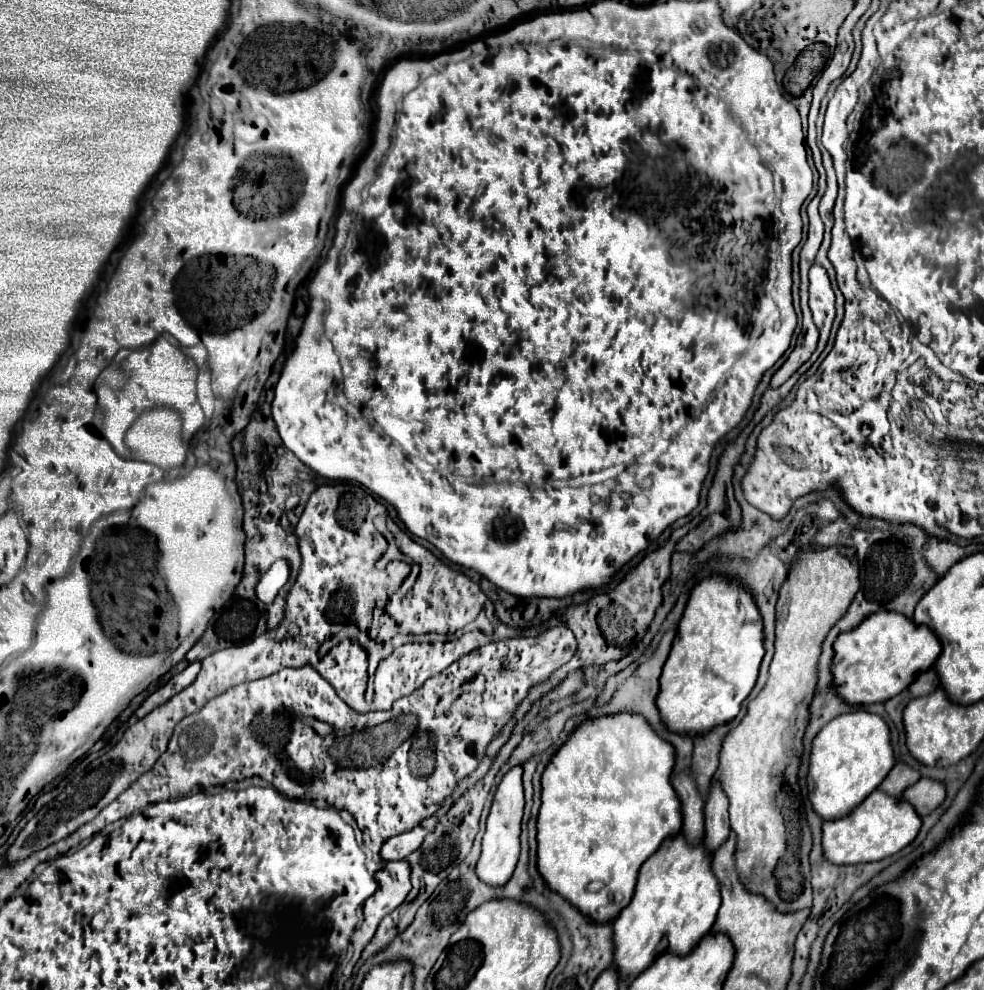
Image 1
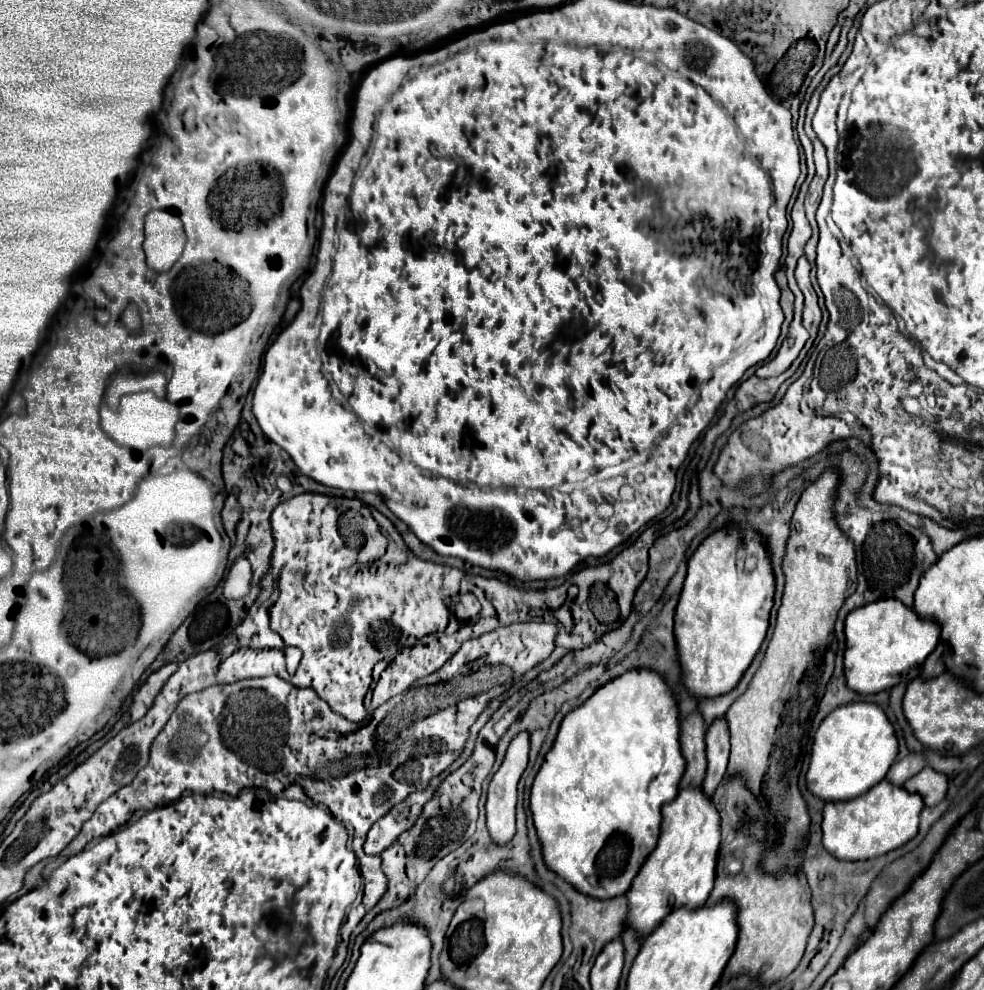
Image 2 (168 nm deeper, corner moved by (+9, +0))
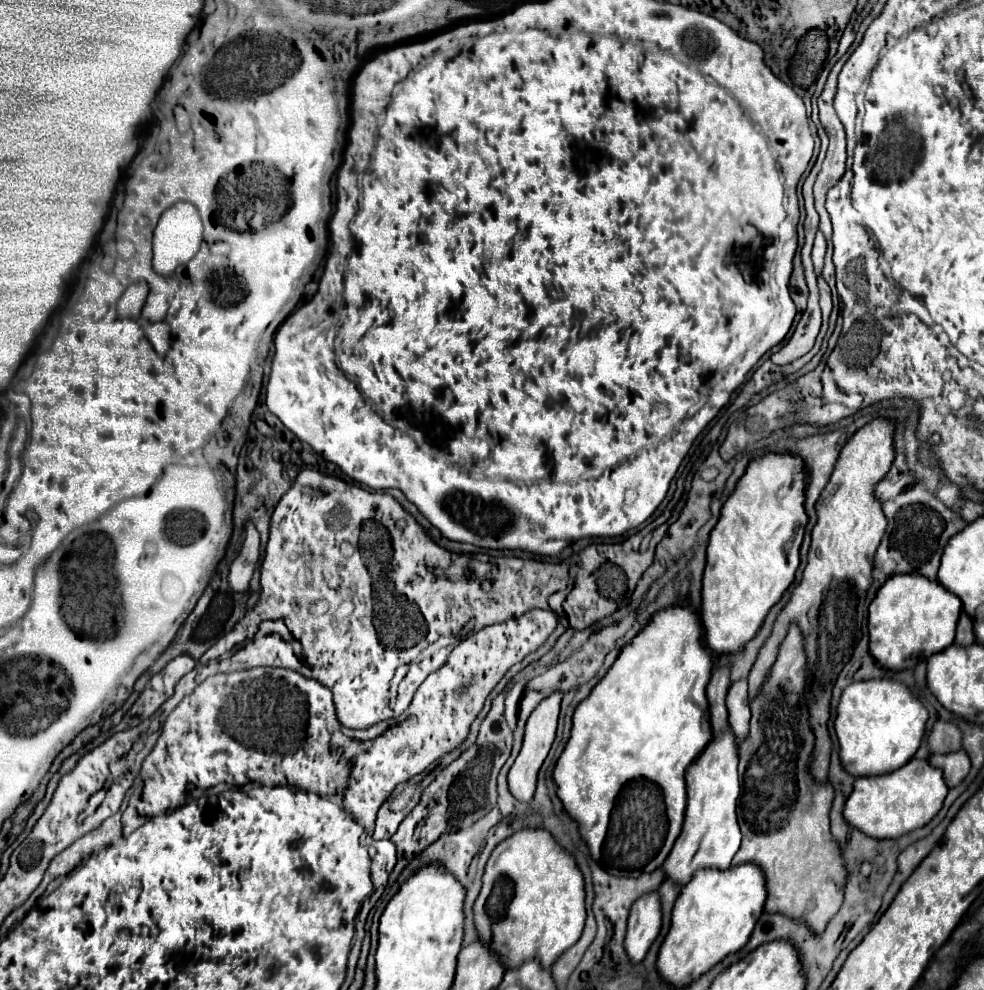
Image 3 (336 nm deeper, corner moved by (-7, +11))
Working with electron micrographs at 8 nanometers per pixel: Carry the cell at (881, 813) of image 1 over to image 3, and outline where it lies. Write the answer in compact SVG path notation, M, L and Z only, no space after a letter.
M912 758L894 772L856 778L854 792L844 806L844 818L868 836L898 838L926 826L940 812L946 794L948 786L944 784L940 768L932 766L928 760Z

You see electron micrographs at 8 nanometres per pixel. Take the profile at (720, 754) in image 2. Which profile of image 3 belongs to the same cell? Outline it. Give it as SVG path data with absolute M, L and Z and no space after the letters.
M736 680L732 682L726 696L726 706L730 712L728 722L732 724L732 730L736 732L736 740L740 742L748 734L748 722L750 722L750 700L746 688L748 688L746 680Z

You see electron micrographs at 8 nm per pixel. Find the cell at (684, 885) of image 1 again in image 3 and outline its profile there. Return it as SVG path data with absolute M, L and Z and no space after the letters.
M730 726L712 740L704 752L694 760L686 772L688 786L688 806L684 816L682 832L664 862L666 878L686 884L698 868L728 868L734 854L740 848L740 828L736 818L736 804L740 796L740 776L738 776L738 742Z

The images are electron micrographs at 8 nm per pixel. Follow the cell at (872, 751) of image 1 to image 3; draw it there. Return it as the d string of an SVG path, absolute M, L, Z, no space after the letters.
M888 678L852 682L842 692L838 716L834 722L834 730L840 742L842 766L856 778L886 774L900 768L918 750L926 720L928 710L902 682Z

